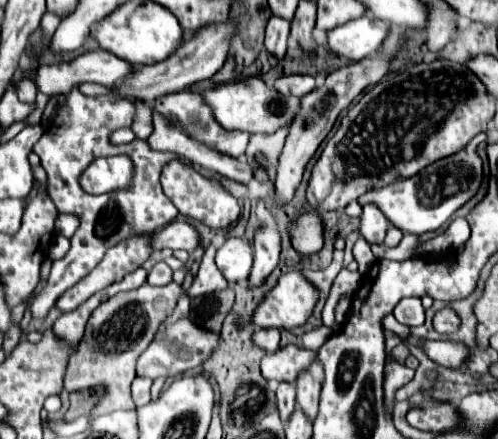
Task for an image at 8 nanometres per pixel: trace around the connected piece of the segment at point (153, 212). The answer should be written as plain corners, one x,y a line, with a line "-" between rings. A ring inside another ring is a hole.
77,87
65,95
65,103
59,107
53,121
47,125
43,137
35,143
33,151
41,159
41,167
47,173
47,189
59,213
73,213
79,217
79,227
71,237
71,249
67,255
53,263
47,285
35,297
31,305
31,319
43,319
55,301
83,279
105,255
105,251
135,233
155,233
169,225
177,217
177,207
161,191
161,169
171,159
183,159
175,153
153,151
147,141
131,141
127,145
111,145
109,135
115,129
129,127
135,117
135,107
125,99
109,99
109,95
83,95
-
103,155
129,155
133,159
133,183
125,191
111,191
107,195
89,195
79,185
79,175
85,167

